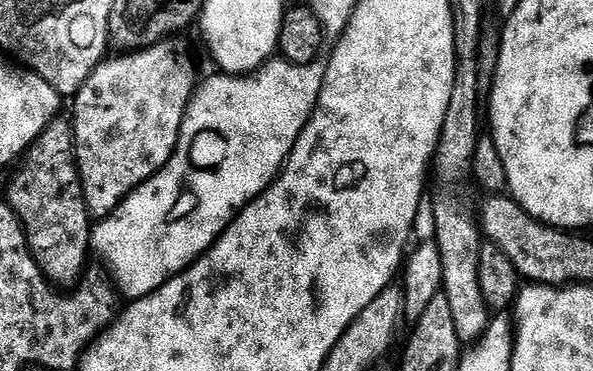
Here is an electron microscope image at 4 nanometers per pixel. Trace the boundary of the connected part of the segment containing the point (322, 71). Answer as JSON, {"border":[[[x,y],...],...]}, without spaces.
{"border":[[[271,58],[257,71],[250,75],[225,75],[217,74],[211,80],[203,79],[199,83],[194,96],[190,99],[190,104],[186,107],[186,117],[180,126],[178,135],[178,145],[174,148],[172,158],[161,170],[152,178],[148,178],[132,194],[128,194],[121,206],[107,216],[104,220],[99,220],[92,228],[92,252],[96,257],[102,256],[106,263],[106,268],[110,271],[109,279],[113,287],[119,293],[124,292],[131,301],[136,301],[142,296],[152,294],[160,286],[164,286],[174,276],[179,276],[185,268],[189,268],[199,260],[205,252],[218,241],[218,237],[225,232],[233,217],[237,216],[246,205],[251,204],[259,194],[273,182],[275,168],[282,168],[285,160],[289,156],[292,144],[299,138],[304,130],[304,126],[310,120],[310,115],[314,112],[314,107],[318,105],[318,95],[322,89],[322,80],[326,77],[326,69],[321,63],[313,64],[289,64],[281,58]]]}

